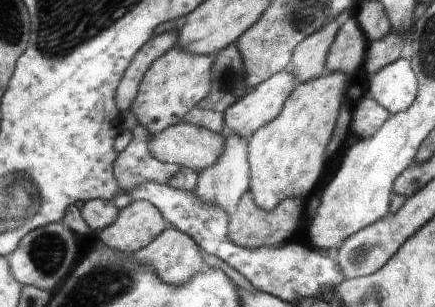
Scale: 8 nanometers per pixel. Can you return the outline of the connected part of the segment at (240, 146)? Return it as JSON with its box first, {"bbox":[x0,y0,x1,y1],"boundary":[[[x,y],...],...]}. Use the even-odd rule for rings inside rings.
{"bbox":[193,131,249,213],"boundary":[[[229,131],[229,135],[224,139],[224,152],[221,153],[221,157],[215,165],[199,172],[198,183],[193,195],[197,195],[199,199],[205,199],[209,203],[221,205],[231,213],[231,210],[237,207],[241,197],[248,191],[249,165],[247,163],[247,147],[249,139],[239,137],[233,131]]]}

